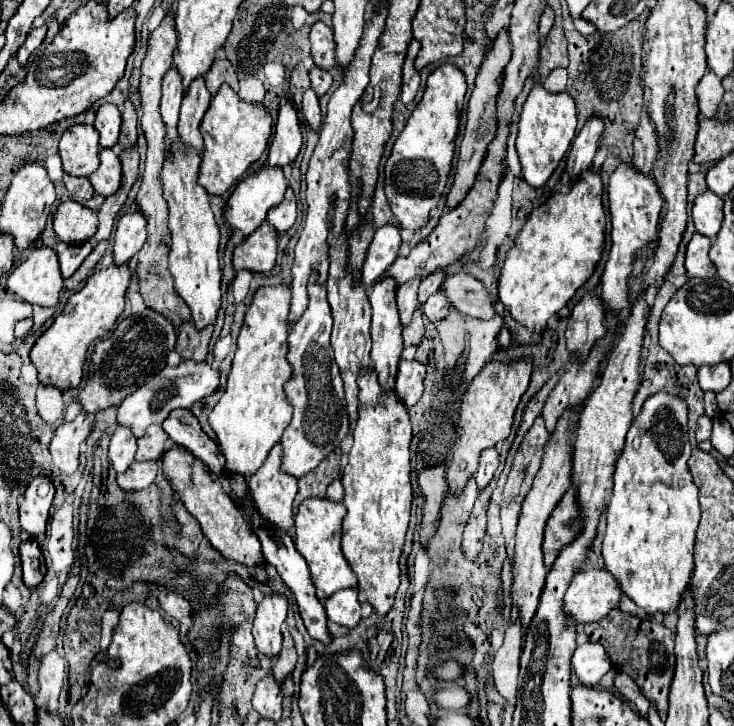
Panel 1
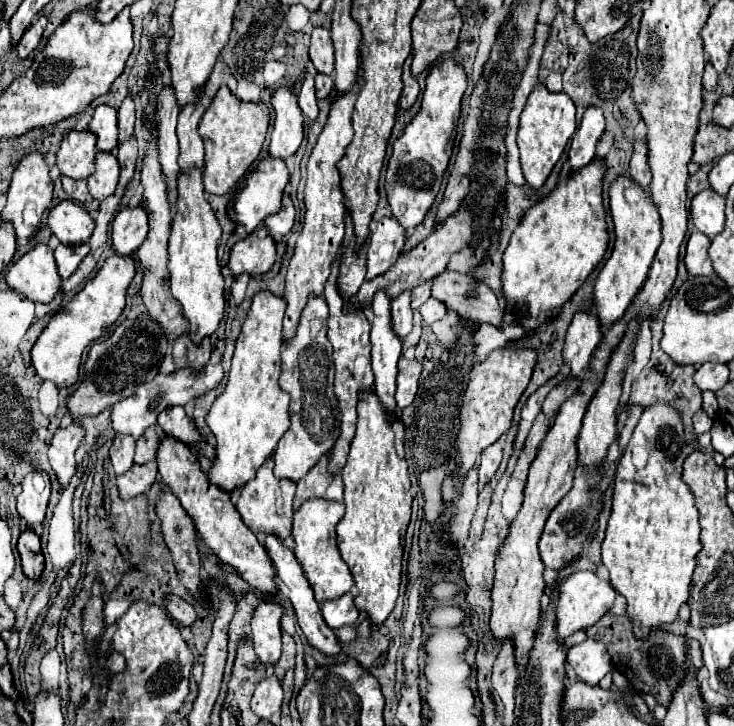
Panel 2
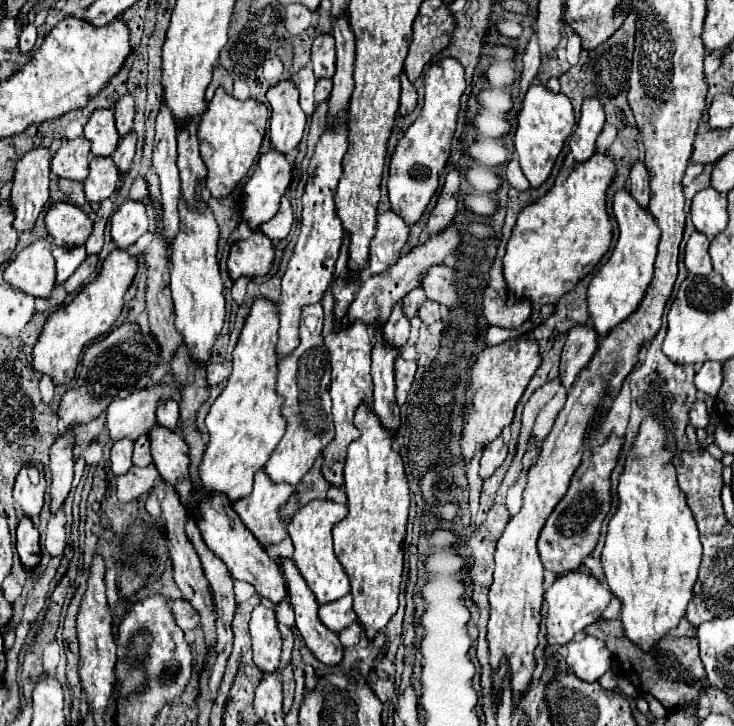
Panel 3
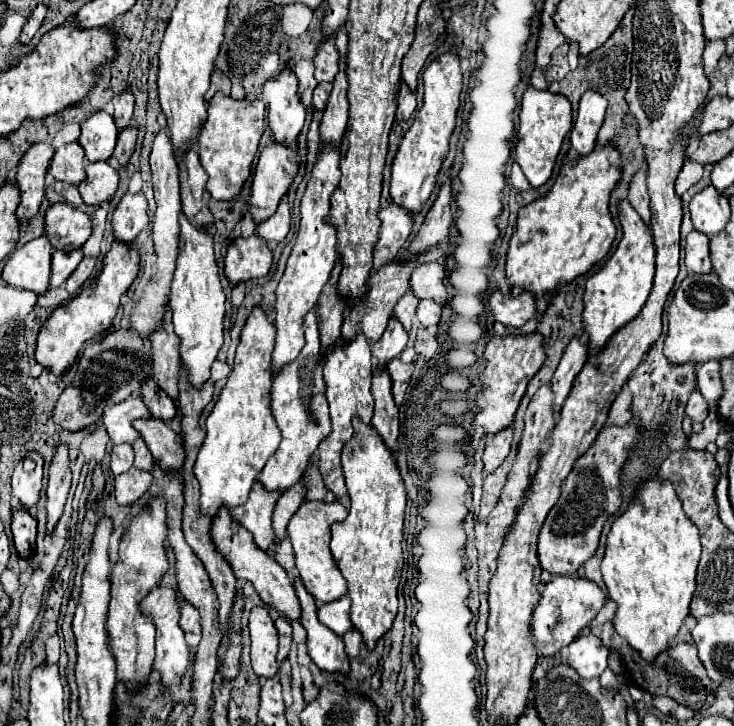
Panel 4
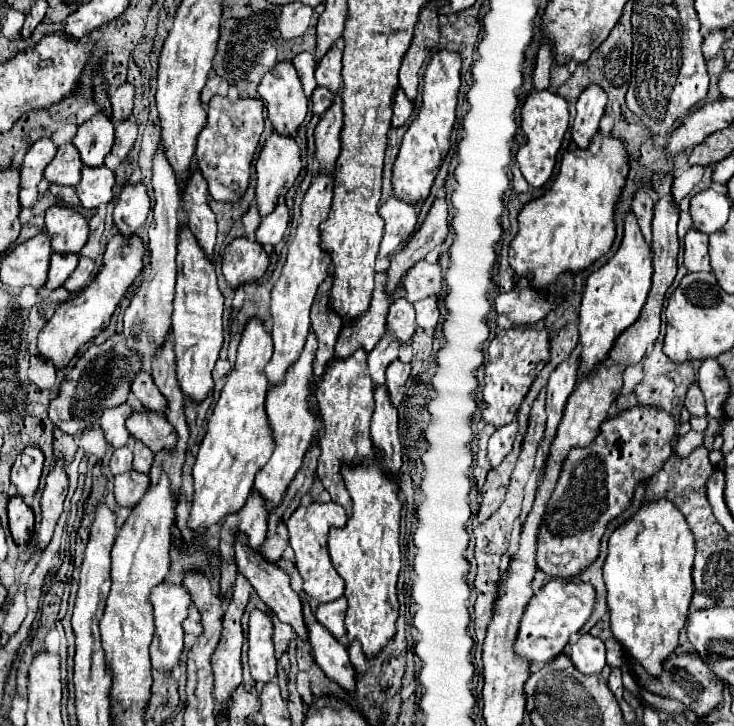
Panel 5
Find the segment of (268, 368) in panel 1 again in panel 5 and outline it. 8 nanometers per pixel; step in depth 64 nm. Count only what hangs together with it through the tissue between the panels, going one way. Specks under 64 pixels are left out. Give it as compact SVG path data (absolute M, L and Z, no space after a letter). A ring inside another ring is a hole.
M248 320L242 340L238 346L238 358L228 374L228 380L220 392L212 416L206 424L206 436L200 444L200 452L194 462L194 500L188 526L196 534L204 534L212 524L220 524L224 516L236 512L244 506L248 494L252 492L254 476L270 460L276 442L272 438L272 428L268 424L268 414L264 408L266 392L270 384L266 382L264 366L272 358L272 334L264 328L262 320Z

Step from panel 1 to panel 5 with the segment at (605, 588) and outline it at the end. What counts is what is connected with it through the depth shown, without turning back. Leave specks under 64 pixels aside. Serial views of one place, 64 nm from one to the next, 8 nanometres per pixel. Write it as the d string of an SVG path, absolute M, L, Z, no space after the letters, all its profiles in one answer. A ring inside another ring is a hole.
M560 578L550 580L540 592L534 594L522 616L516 654L528 658L530 662L554 660L564 650L568 638L588 622L588 618L594 612L594 604L596 604L596 590L592 584Z

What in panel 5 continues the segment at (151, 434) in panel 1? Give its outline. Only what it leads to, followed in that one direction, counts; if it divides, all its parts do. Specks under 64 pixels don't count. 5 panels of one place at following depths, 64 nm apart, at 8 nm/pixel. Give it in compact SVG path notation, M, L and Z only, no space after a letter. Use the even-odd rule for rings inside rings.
M134 440L134 470L148 474L150 466L152 466L152 460L154 460L152 450L144 444L140 444L138 440Z

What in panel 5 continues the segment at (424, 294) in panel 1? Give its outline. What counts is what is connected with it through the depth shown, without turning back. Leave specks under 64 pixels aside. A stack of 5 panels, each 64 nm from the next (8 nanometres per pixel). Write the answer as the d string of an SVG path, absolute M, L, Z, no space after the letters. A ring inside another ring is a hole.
M400 296L392 306L390 306L390 312L388 312L388 330L394 332L394 336L406 344L414 330L416 330L416 320L414 320L414 312L412 312L414 304L408 302L404 296Z

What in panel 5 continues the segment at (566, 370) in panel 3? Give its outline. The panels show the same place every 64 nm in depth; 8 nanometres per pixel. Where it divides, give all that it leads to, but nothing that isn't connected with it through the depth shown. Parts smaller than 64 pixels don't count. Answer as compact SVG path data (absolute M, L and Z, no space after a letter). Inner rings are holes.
M568 358L566 362L562 362L550 376L546 392L548 392L548 400L546 400L546 414L548 414L548 422L546 422L546 440L544 440L544 452L548 452L548 446L556 434L556 428L562 420L562 410L566 406L568 396L572 394L576 380L578 380L578 366L580 366L580 358L572 360Z

